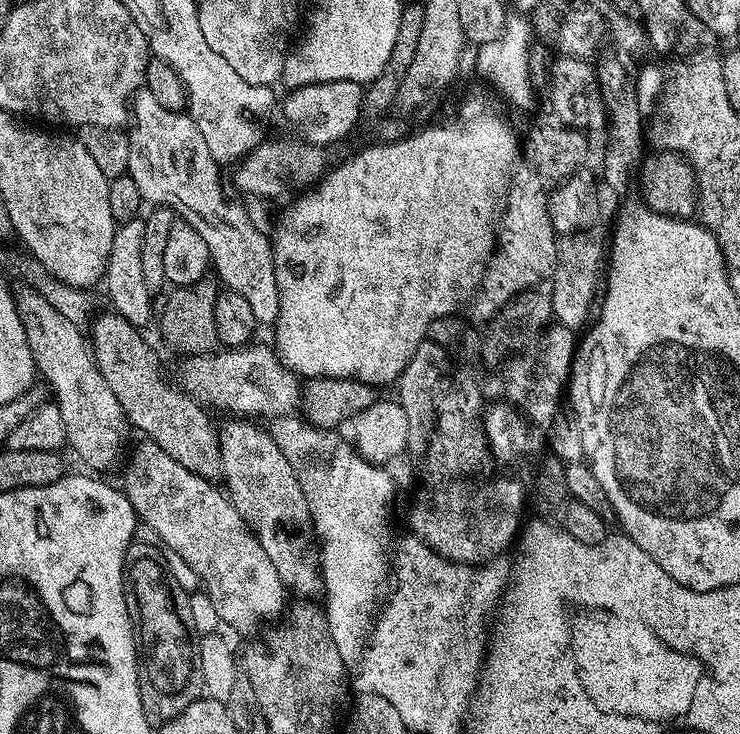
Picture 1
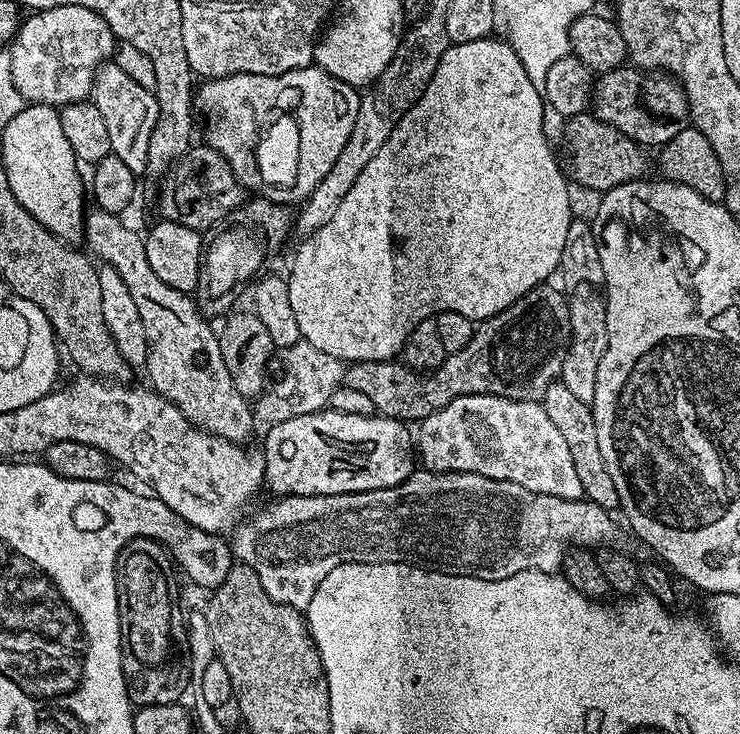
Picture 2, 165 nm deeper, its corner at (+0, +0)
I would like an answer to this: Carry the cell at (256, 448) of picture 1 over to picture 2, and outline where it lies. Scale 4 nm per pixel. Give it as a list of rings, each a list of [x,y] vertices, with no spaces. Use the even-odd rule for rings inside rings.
[[[89,211],[84,217],[84,240],[88,244],[87,251],[93,257],[101,256],[105,265],[115,268],[126,284],[126,290],[130,290],[134,306],[138,306],[138,318],[142,318],[148,343],[148,357],[143,367],[143,371],[148,372],[147,383],[153,392],[178,406],[178,410],[182,410],[182,414],[195,428],[200,428],[211,436],[221,436],[224,440],[247,441],[247,436],[252,432],[252,424],[254,425],[254,408],[249,397],[238,394],[230,378],[230,370],[226,370],[217,329],[208,325],[211,323],[201,315],[191,295],[174,290],[174,286],[166,286],[166,282],[162,282],[162,278],[158,278],[158,274],[150,270],[150,262],[146,262],[144,236],[127,228],[120,220],[123,219],[115,212]]]

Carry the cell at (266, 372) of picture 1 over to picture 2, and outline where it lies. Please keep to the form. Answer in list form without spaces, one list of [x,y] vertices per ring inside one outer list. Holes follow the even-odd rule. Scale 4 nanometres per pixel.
[[[302,338],[294,346],[283,349],[279,353],[278,364],[279,360],[280,377],[276,385],[265,387],[254,404],[255,419],[265,420],[265,425],[286,422],[286,418],[298,418],[298,414],[324,411],[329,407],[330,396],[343,385],[345,361],[317,350]]]

